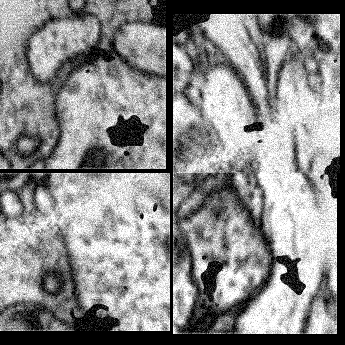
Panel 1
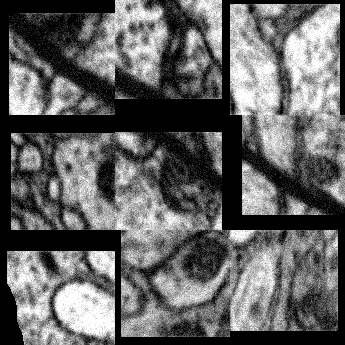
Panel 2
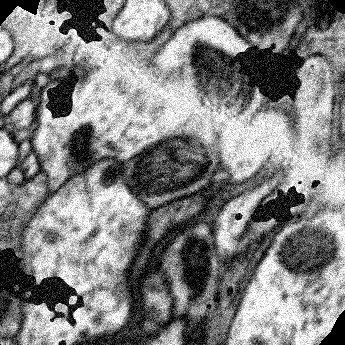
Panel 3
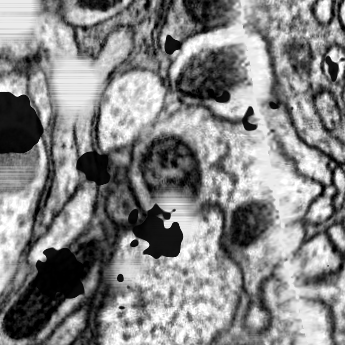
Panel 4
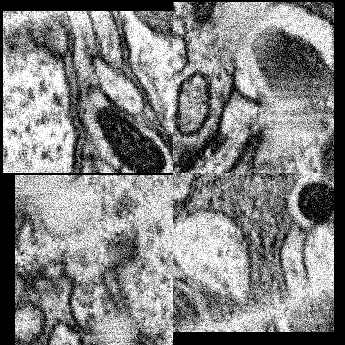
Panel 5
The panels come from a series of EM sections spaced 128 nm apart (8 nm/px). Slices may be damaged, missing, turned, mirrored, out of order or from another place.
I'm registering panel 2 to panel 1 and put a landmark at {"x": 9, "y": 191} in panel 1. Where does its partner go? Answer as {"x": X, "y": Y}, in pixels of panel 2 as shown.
{"x": 22, "y": 176}

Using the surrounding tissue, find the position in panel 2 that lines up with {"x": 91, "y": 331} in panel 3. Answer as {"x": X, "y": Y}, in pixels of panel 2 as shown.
{"x": 161, "y": 0}

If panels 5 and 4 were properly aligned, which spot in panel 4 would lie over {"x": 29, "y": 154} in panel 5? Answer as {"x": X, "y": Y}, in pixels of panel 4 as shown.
{"x": 141, "y": 321}

